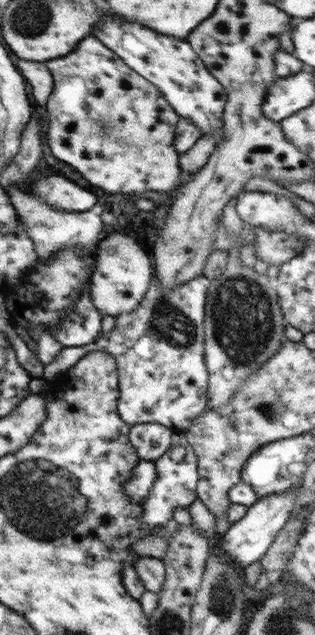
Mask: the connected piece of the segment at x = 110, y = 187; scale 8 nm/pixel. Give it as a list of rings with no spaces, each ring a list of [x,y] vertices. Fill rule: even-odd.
[[[93,35],[85,37],[83,41],[68,56],[59,57],[55,60],[46,62],[54,80],[54,89],[50,99],[41,108],[41,115],[44,119],[44,131],[46,133],[47,146],[52,155],[68,163],[70,167],[74,167],[86,181],[92,183],[92,187],[102,187],[108,193],[129,193],[135,194],[142,191],[160,191],[167,192],[174,189],[179,183],[179,177],[182,175],[182,165],[179,161],[179,152],[175,145],[175,132],[178,129],[179,116],[178,113],[170,105],[167,98],[163,96],[163,92],[147,78],[140,75],[131,66],[126,65],[124,60],[114,50],[108,49],[103,42],[96,39]]]

